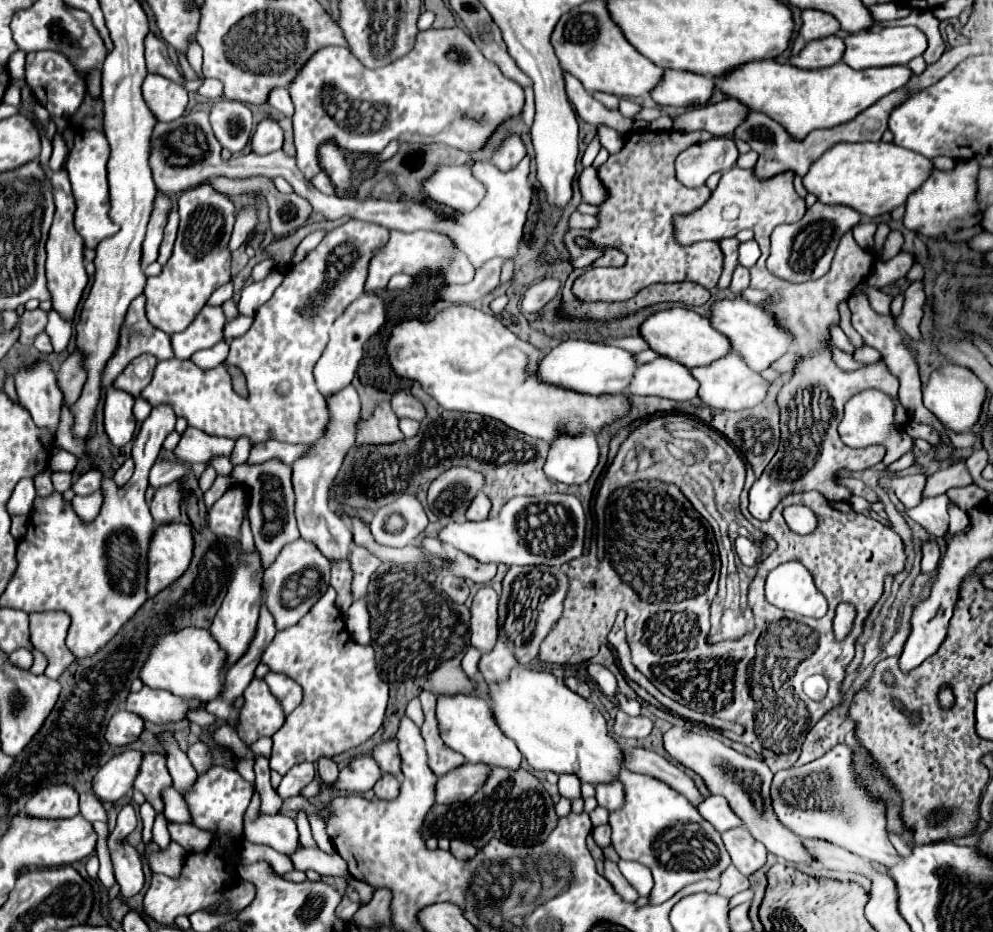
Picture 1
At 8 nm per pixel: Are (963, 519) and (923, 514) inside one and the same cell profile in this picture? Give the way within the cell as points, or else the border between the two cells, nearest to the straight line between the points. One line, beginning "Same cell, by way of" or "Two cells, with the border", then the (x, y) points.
Two cells, with the border (947, 536), (946, 527), (949, 518), (949, 508), (954, 503)

